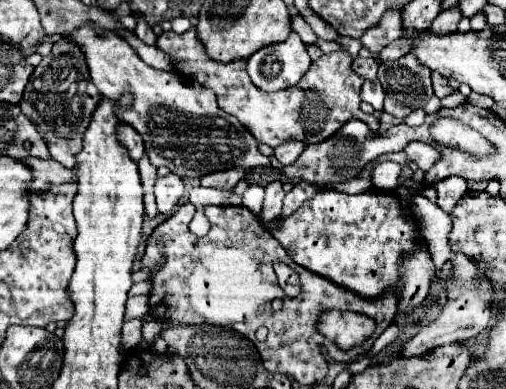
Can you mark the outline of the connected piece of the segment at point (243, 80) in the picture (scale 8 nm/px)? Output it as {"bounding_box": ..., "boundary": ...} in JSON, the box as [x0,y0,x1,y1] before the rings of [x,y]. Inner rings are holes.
{"bounding_box":[156,28,378,148],"boundary":[[[194,28],[186,34],[174,34],[172,30],[164,32],[156,46],[170,56],[170,62],[178,74],[214,90],[218,96],[218,106],[238,118],[260,144],[268,144],[270,148],[276,148],[288,140],[298,140],[304,144],[324,142],[326,138],[334,136],[352,116],[368,124],[372,134],[378,134],[378,120],[360,110],[360,88],[364,78],[352,70],[352,56],[346,50],[324,54],[310,66],[308,74],[294,88],[268,94],[250,82],[244,60],[222,64],[208,58],[202,42],[196,38]]]}

